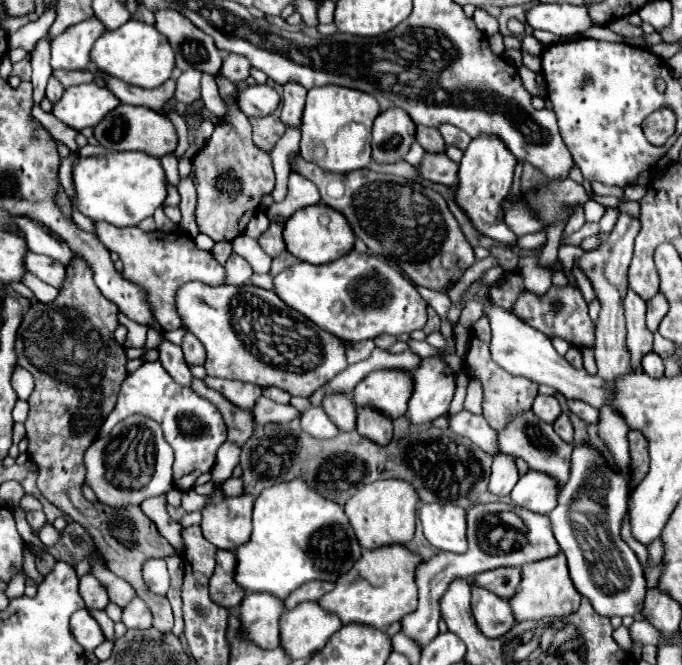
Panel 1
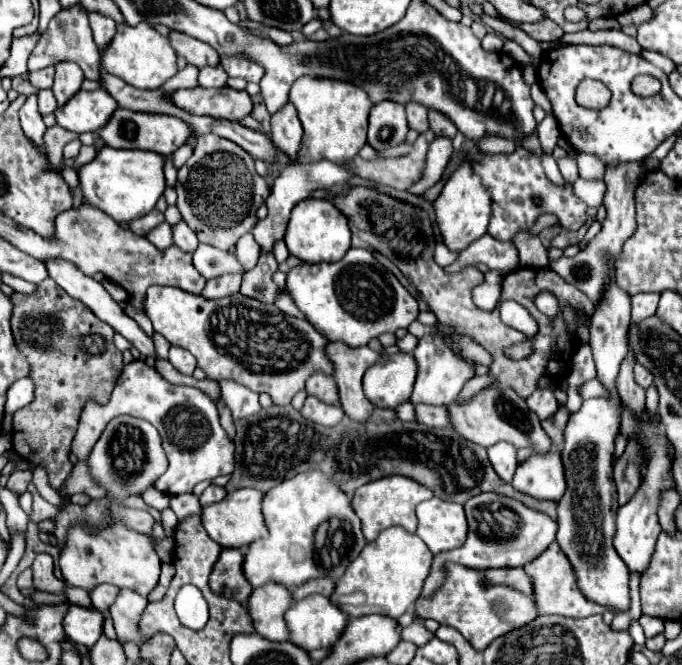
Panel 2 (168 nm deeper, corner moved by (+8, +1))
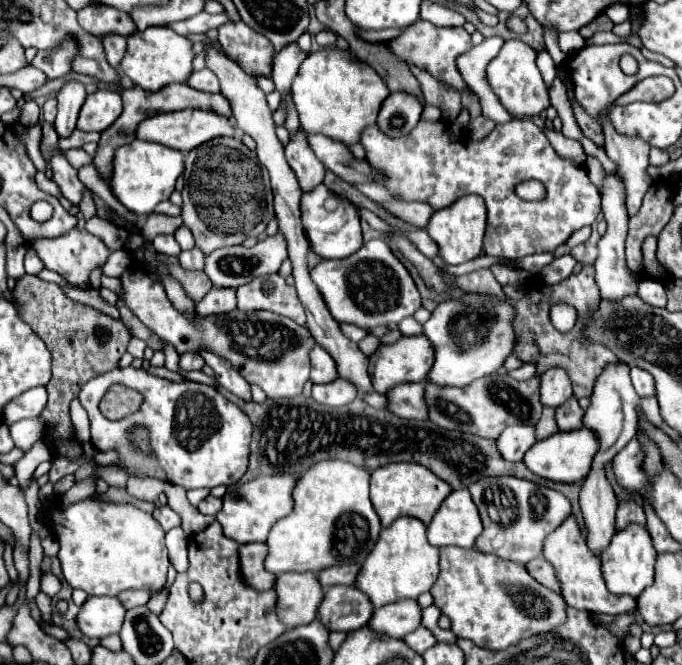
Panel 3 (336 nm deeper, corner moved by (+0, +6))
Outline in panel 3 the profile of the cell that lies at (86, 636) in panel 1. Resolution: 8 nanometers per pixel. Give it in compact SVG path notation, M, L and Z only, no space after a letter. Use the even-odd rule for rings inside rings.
M96 596L88 598L78 614L80 630L90 638L104 638L110 634L118 634L124 624L126 608L118 602L118 598Z

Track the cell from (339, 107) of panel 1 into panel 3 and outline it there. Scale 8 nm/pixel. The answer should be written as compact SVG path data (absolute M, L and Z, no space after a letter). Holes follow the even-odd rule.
M334 48L306 56L292 82L292 94L304 132L322 134L344 144L356 144L360 132L376 122L380 104L390 90L376 70L364 62L352 60L348 50Z

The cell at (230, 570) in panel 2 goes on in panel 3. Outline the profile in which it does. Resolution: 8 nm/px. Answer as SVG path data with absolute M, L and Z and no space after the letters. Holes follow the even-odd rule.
M244 544L240 546L240 566L244 582L256 590L274 588L276 576L264 570L264 558L268 556L266 544Z

